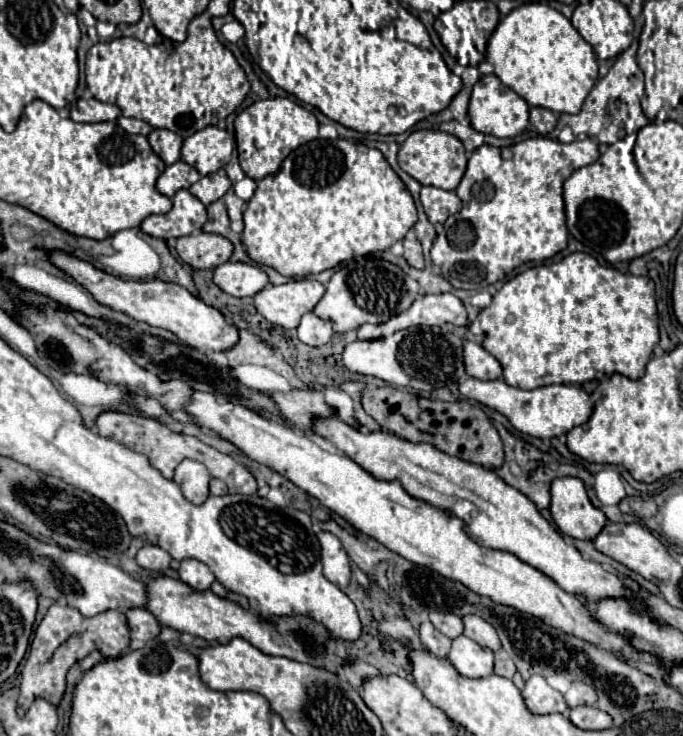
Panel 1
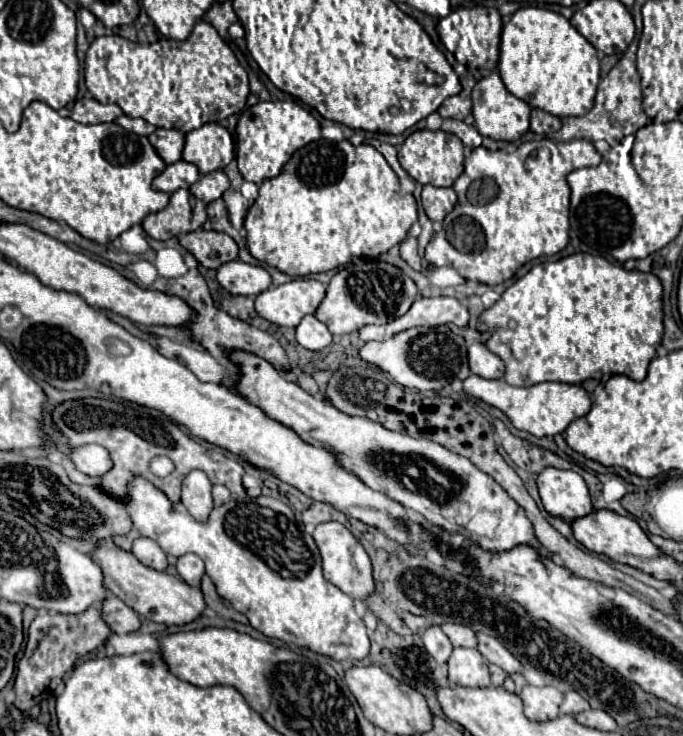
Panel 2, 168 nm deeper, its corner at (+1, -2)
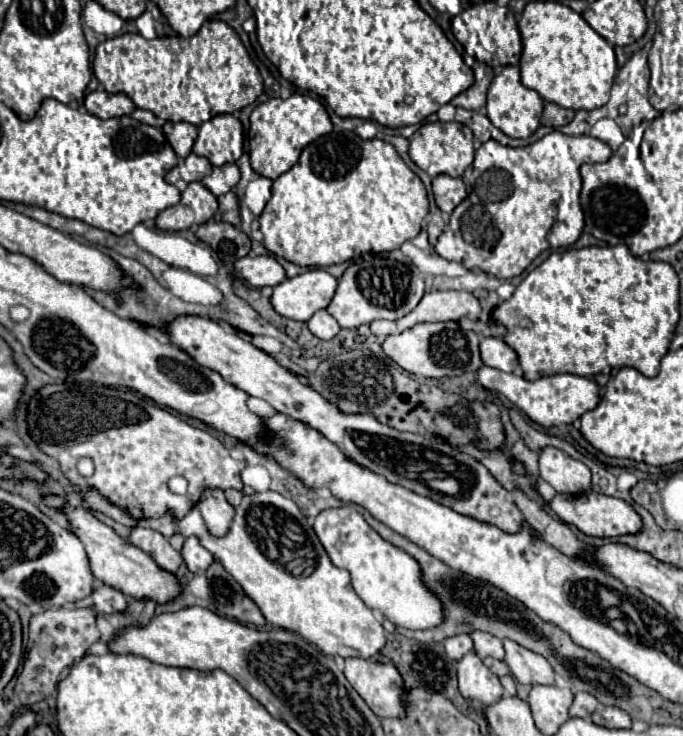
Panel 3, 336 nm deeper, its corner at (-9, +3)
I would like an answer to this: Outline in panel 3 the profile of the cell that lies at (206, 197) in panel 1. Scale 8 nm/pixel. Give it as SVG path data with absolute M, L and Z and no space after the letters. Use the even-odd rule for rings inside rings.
M224 164L218 168L212 168L212 172L202 180L202 184L214 194L214 196L222 196L226 192L230 192L240 180L240 170L236 164Z

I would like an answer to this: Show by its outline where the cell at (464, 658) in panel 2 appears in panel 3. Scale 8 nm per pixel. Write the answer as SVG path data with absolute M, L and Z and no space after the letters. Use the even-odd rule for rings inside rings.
M468 652L458 660L458 684L464 698L476 698L482 704L492 704L504 696L500 678L476 652Z

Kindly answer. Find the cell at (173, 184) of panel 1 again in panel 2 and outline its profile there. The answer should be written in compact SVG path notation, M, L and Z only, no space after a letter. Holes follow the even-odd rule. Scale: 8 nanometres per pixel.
M176 161L172 165L168 165L154 181L152 187L156 191L166 191L166 193L174 193L176 189L188 189L192 183L196 183L196 179L200 177L198 167L194 163L188 161Z

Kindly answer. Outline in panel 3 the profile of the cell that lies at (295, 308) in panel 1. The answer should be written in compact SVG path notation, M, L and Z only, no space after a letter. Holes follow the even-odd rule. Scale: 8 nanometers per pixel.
M310 270L306 274L286 278L272 292L274 310L290 320L306 322L316 310L330 304L336 292L336 278L324 270Z

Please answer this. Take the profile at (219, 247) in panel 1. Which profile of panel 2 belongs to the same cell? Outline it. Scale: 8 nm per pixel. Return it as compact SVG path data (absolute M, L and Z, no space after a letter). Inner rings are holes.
M198 229L180 235L180 245L186 247L206 269L218 269L220 265L234 261L238 257L236 241L226 233L218 233L218 231Z

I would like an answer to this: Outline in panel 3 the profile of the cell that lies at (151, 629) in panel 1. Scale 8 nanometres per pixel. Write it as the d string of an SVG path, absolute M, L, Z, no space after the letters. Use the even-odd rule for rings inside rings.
M102 584L100 588L96 586L96 590L90 598L94 602L96 612L100 612L100 614L116 614L116 612L124 612L128 608L128 598L120 590L106 586L106 584Z

